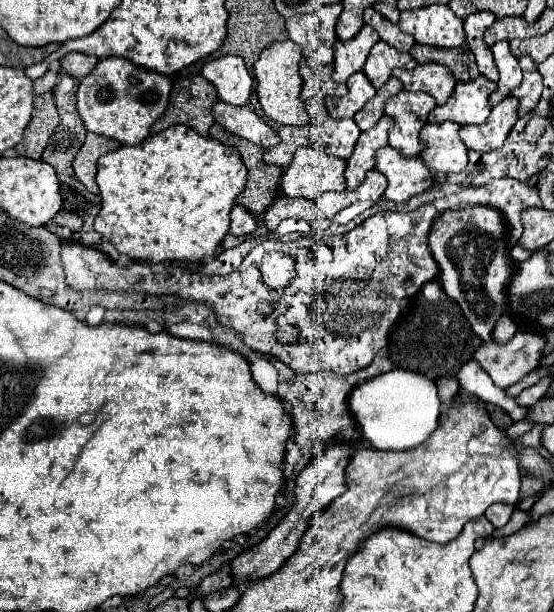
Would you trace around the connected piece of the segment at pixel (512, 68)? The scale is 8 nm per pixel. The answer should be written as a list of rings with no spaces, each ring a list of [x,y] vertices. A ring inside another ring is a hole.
[[[499,41],[491,47],[493,55],[495,55],[495,65],[501,73],[501,79],[499,79],[499,87],[497,91],[491,93],[489,97],[489,103],[491,105],[497,105],[501,103],[505,97],[511,95],[511,91],[515,87],[519,87],[521,83],[521,67],[519,67],[519,61],[513,57],[511,49],[509,49],[509,41]]]

